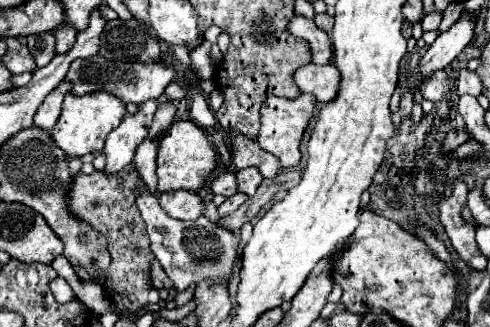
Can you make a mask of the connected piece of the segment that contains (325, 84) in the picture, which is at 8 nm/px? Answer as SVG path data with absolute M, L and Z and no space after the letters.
M304 65L294 73L296 85L302 93L312 93L320 103L336 99L336 89L340 87L340 71L330 65Z

